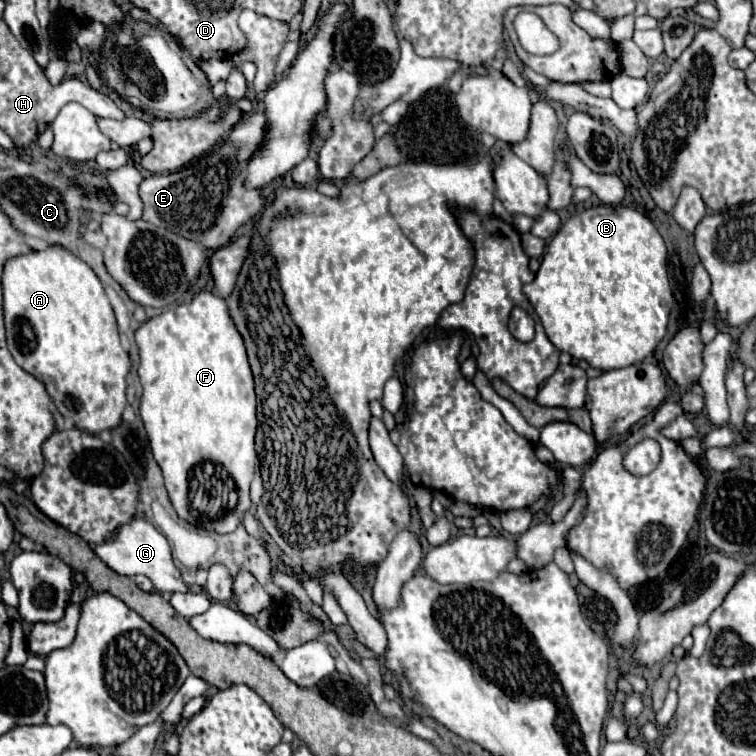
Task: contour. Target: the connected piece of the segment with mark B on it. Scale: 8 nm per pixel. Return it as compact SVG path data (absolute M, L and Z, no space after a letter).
M595 206L571 216L549 240L541 268L523 294L543 322L547 338L573 358L583 358L599 370L627 368L653 354L666 335L673 292L667 272L667 248L644 213L627 206Z

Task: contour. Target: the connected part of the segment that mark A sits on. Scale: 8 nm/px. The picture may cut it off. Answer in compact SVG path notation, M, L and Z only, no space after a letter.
M49 246L43 252L29 252L7 260L3 270L3 296L7 344L13 360L45 384L57 410L65 418L73 418L77 430L97 436L117 428L127 404L125 390L131 360L121 346L115 314L97 274L69 250Z

